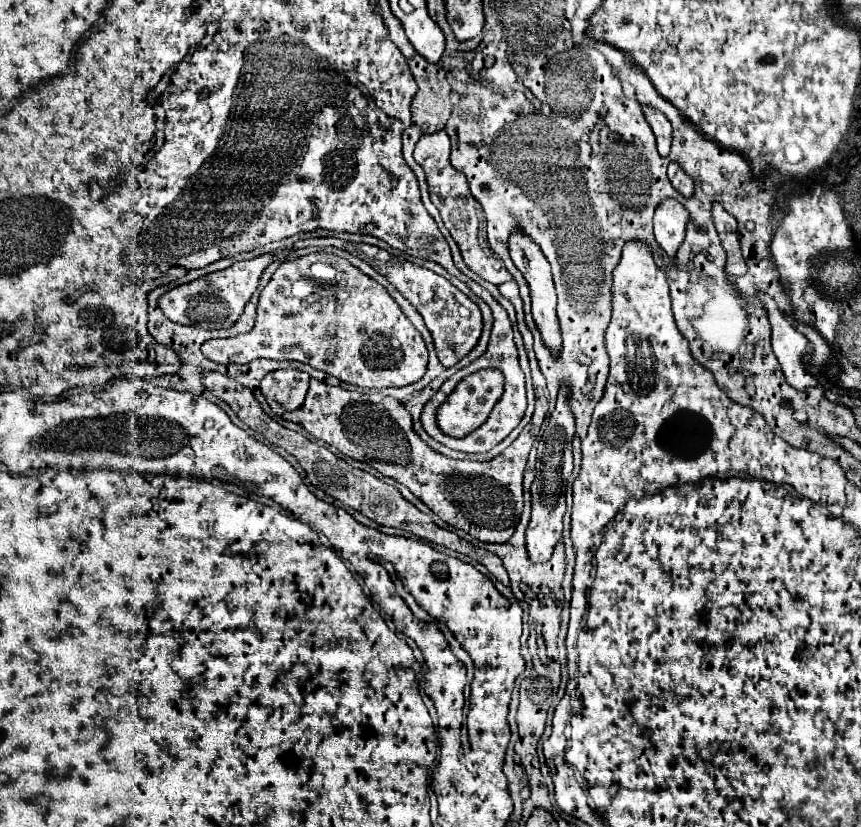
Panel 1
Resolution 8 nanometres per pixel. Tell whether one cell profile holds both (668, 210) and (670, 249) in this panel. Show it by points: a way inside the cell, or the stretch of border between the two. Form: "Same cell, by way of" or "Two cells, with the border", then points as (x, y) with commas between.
Same cell, by way of (679, 236)

